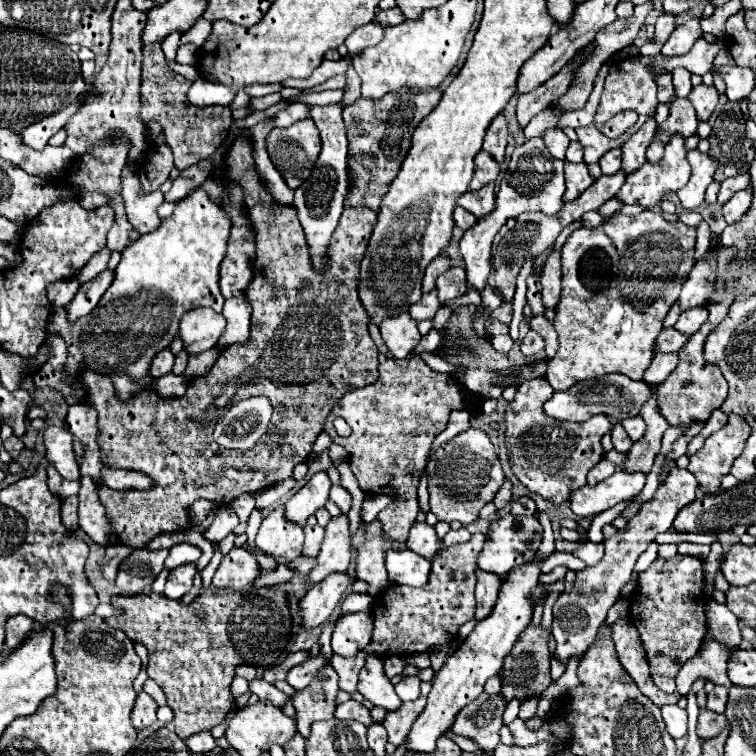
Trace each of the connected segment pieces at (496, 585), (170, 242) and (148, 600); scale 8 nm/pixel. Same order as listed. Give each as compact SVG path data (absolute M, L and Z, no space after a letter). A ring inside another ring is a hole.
M476 573L478 575L478 583L476 583L476 621L486 619L496 603L498 591L500 591L500 579L492 577L492 573Z
M194 189L188 197L176 203L174 213L166 217L156 231L140 235L138 241L122 251L122 261L116 267L116 279L86 317L70 323L64 309L54 309L48 321L48 333L60 333L68 345L68 353L74 355L74 359L84 369L104 375L128 373L134 379L146 377L148 361L152 361L152 357L166 349L166 345L176 337L180 317L188 309L210 307L216 313L222 311L224 297L218 287L218 267L226 253L230 227L230 215L220 205L216 205L204 189Z
M146 587L141 593L132 596L115 595L113 605L120 607L120 615L108 617L108 625L126 633L134 643L142 643L148 649L148 677L154 679L168 701L168 707L174 711L174 731L180 739L188 739L194 733L212 729L220 725L226 715L234 709L234 697L230 693L230 683L234 679L234 669L240 663L258 663L258 669L266 669L278 663L286 653L290 641L290 609L286 603L286 593L278 587L262 587L252 593L228 593L212 591L198 595L190 605L172 601L164 595ZM204 611L204 619L198 619L198 613Z

